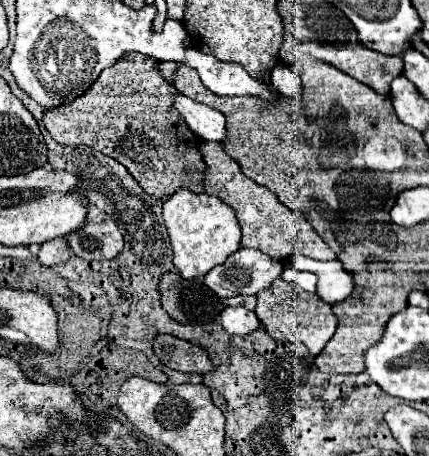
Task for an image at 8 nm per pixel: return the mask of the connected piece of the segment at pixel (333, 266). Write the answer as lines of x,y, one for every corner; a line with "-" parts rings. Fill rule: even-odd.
292,256
290,266
298,270
310,270
318,276
318,296
334,306
348,298
354,290
354,274
344,270
344,264
340,260
330,260
330,262
316,262
306,256

